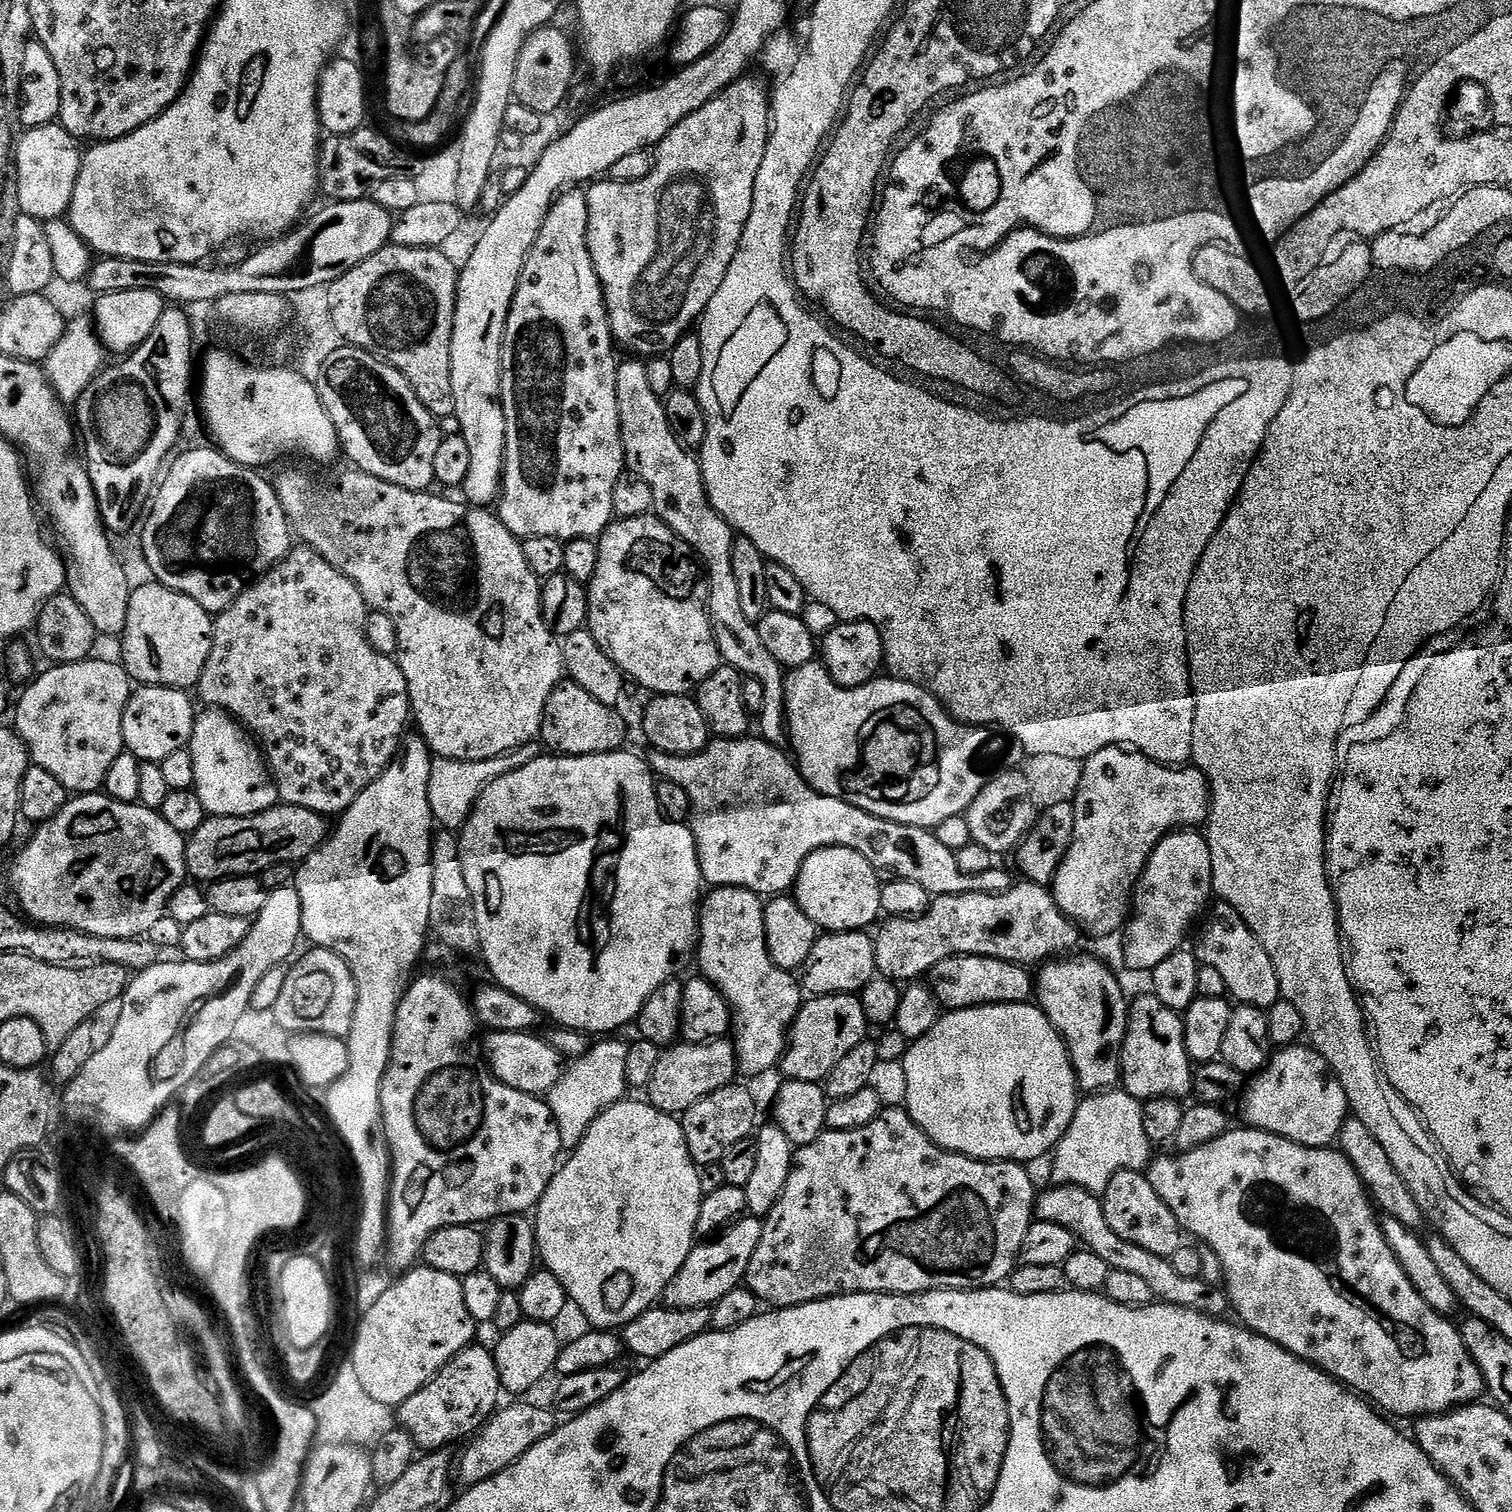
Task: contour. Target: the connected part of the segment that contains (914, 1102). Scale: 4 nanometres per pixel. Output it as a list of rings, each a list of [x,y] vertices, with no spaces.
[[[1032,1002],[982,1004],[979,1008],[957,1008],[945,1011],[924,1037],[909,1043],[908,1053],[904,1056],[902,1067],[904,1067],[905,1100],[903,1103],[912,1121],[938,1147],[948,1152],[956,1152],[959,1156],[970,1156],[973,1160],[1027,1162],[1039,1156],[1049,1155],[1055,1149],[1058,1141],[1066,1134],[1076,1113],[1076,1106],[1082,1099],[1076,1082],[1076,1069],[1072,1067],[1072,1057],[1068,1055],[1068,1045],[1064,1043],[1064,1038],[1060,1035],[1059,1030],[1046,1018],[1043,1010]]]

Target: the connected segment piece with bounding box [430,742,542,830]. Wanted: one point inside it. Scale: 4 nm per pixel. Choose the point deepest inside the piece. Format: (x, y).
(455, 785)

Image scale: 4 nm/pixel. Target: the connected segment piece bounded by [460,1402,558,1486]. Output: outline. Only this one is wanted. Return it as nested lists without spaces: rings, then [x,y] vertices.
[[[512,1402],[509,1408],[501,1407],[467,1445],[469,1448],[460,1456],[460,1476],[465,1480],[465,1485],[481,1484],[502,1474],[502,1470],[517,1464],[530,1449],[538,1446],[558,1427],[557,1413],[551,1407],[539,1408],[536,1404],[524,1403],[528,1402]]]

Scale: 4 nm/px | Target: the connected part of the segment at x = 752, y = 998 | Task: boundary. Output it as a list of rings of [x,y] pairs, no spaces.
[[[713,887],[711,891],[703,897],[698,913],[699,975],[728,999],[739,1071],[760,1076],[784,1059],[788,1033],[800,1012],[802,988],[793,973],[782,971],[770,958],[761,896],[745,888]]]

